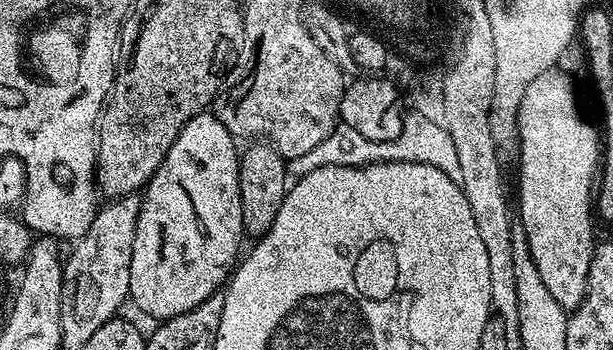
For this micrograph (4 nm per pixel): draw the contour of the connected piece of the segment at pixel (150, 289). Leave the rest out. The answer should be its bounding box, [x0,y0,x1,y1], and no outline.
[128,114,245,320]

